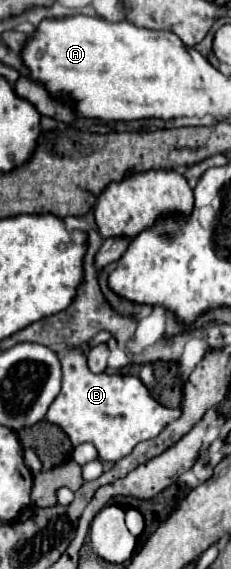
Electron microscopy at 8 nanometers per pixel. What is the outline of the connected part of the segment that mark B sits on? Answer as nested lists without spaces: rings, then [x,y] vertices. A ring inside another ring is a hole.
[[[80,348],[58,354],[62,360],[62,390],[48,408],[46,420],[58,424],[74,446],[90,442],[96,446],[100,460],[122,460],[132,448],[160,434],[164,426],[180,416],[180,410],[160,406],[136,376],[92,374],[86,366],[86,354]]]

